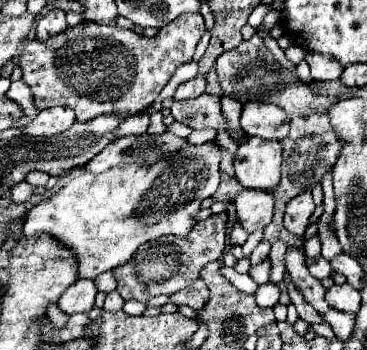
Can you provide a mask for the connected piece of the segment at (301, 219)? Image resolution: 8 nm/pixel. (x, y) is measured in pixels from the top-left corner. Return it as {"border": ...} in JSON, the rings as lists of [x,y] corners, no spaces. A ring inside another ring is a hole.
{"border":[[[303,191],[294,197],[286,206],[283,225],[295,237],[303,239],[303,233],[309,225],[309,217],[315,211],[315,203],[311,199],[311,191]]]}

